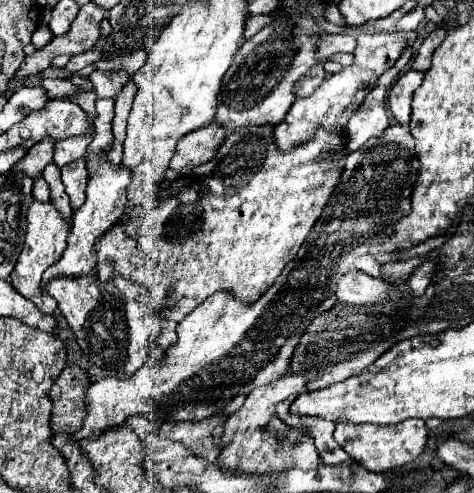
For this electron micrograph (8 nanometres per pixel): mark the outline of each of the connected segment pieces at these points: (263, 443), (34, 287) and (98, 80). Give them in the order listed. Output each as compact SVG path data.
M322 371L316 373L300 373L300 375L284 375L280 377L280 381L272 381L264 387L254 389L242 409L236 413L238 417L238 425L234 429L234 433L214 433L216 443L222 447L216 465L228 473L254 473L254 475L276 475L282 473L286 469L302 469L302 471L310 471L316 469L320 465L320 455L314 447L314 439L302 431L302 429L292 429L290 437L284 439L284 443L276 443L276 437L266 437L266 433L262 433L262 427L272 419L272 415L276 413L276 405L280 401L284 401L288 395L292 393L300 393L306 389L306 383L314 377L320 377Z
M34 201L28 209L28 217L26 217L26 239L24 239L24 247L22 247L22 253L18 257L18 263L10 275L10 283L14 285L14 289L30 299L38 309L42 309L42 313L48 313L52 315L56 303L54 299L50 299L48 295L42 293L42 287L40 287L40 279L42 279L42 273L54 265L64 249L66 249L66 239L68 239L68 233L70 233L70 223L62 219L62 215L56 211L56 207L48 201L48 203L40 203L40 201Z
M94 71L87 77L98 97L116 97L124 83L130 81L130 75L126 71Z

